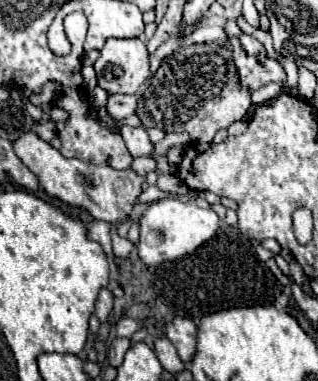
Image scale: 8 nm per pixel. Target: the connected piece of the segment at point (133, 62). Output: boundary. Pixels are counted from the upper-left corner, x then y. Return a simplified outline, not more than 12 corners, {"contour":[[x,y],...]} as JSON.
{"contour":[[111,38],[95,62],[109,94],[135,94],[149,76],[139,38]]}

